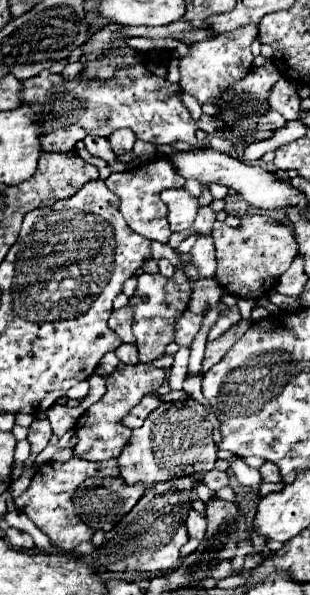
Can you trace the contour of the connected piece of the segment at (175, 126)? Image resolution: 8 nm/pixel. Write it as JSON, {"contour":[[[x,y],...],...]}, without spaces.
{"contour":[[[132,66],[128,70],[120,70],[116,74],[116,78],[110,84],[102,84],[102,82],[88,82],[82,76],[76,78],[60,78],[58,74],[52,74],[50,70],[40,72],[34,78],[28,78],[22,82],[24,84],[24,92],[22,92],[22,102],[28,104],[34,110],[36,122],[42,124],[42,150],[48,152],[70,152],[74,150],[74,144],[84,140],[84,136],[102,136],[108,138],[114,130],[120,128],[130,128],[138,140],[144,142],[152,142],[156,146],[162,144],[172,144],[172,142],[186,142],[190,146],[194,146],[196,140],[196,122],[192,120],[188,108],[182,104],[182,88],[180,84],[172,84],[168,82],[168,78],[160,78],[156,74],[152,74],[146,66]]]}

